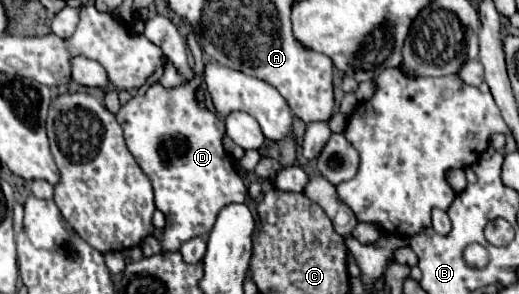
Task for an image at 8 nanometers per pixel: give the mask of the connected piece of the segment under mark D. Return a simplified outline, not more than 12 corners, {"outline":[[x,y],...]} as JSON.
{"outline":[[195,79],[117,113],[167,221],[163,253],[207,237],[247,187]]}

